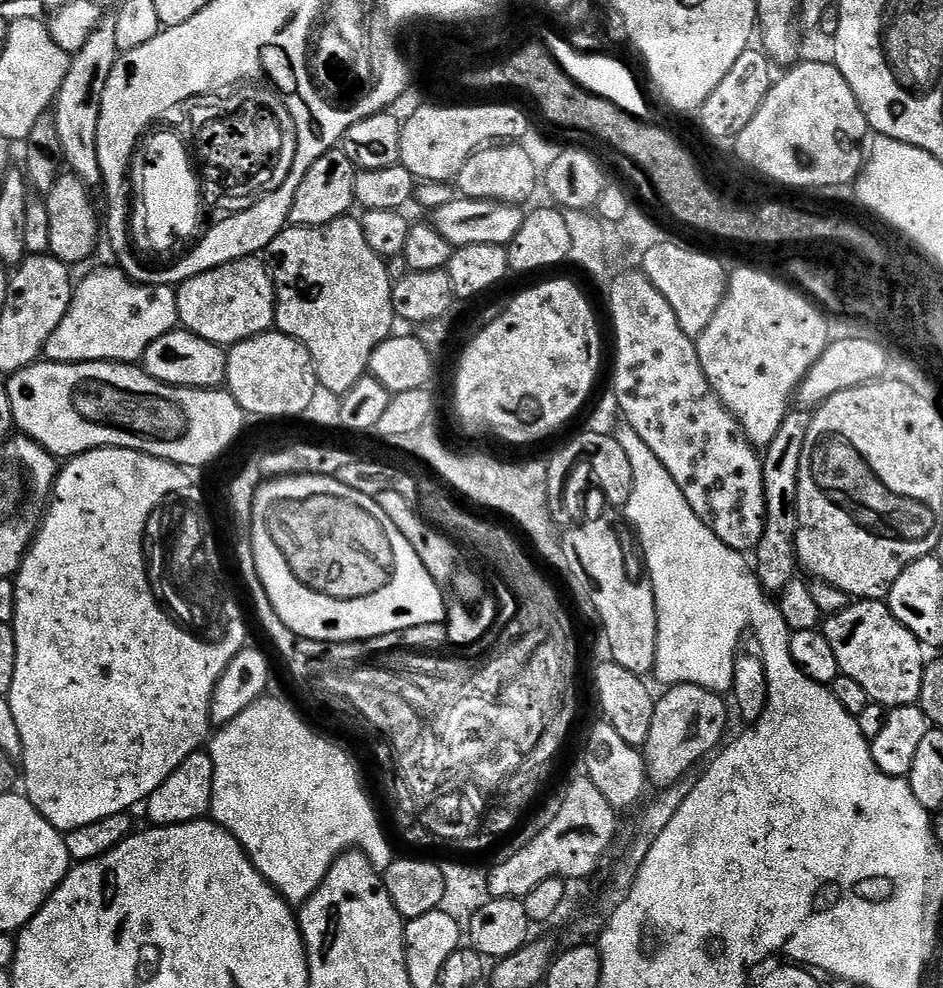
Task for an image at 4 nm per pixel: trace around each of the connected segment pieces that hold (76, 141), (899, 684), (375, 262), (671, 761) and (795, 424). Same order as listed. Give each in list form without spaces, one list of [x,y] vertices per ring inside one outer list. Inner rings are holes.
[[[101,15],[94,34],[90,34],[86,46],[82,50],[71,53],[70,70],[66,70],[66,79],[58,90],[54,107],[50,115],[58,126],[58,142],[63,163],[70,167],[71,175],[76,176],[90,190],[96,190],[104,183],[102,162],[98,162],[98,118],[102,90],[106,90],[106,82],[110,78],[110,70],[114,70],[118,50],[118,42],[114,38],[115,15]]]
[[[884,600],[849,603],[846,610],[836,612],[823,621],[822,631],[826,642],[830,642],[834,649],[834,658],[838,658],[841,673],[860,683],[871,703],[891,710],[919,701],[926,648],[894,616]]]
[[[349,214],[313,228],[285,228],[276,235],[274,242],[270,242],[266,263],[276,285],[275,327],[290,338],[301,340],[306,350],[310,350],[319,387],[333,392],[333,397],[343,396],[350,386],[354,386],[354,382],[358,382],[358,378],[368,372],[370,354],[374,354],[376,347],[393,335],[392,324],[397,323],[396,312],[392,309],[394,282],[388,277],[385,257],[370,250],[359,219]]]
[[[674,685],[664,694],[664,697],[656,700],[654,722],[650,722],[650,734],[642,745],[649,781],[655,787],[657,784],[657,789],[660,790],[689,775],[693,771],[691,768],[703,756],[711,757],[721,747],[725,739],[724,731],[728,728],[729,708],[721,693],[712,692],[698,685]]]
[[[804,410],[789,411],[778,426],[778,434],[763,449],[764,493],[766,494],[766,526],[754,550],[754,571],[761,587],[768,594],[783,593],[789,583],[797,579],[796,531],[798,530],[798,478],[802,466],[802,450],[810,430],[811,415]]]

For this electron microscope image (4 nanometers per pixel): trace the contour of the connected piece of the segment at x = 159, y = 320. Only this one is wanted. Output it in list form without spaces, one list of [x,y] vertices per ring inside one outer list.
[[[118,266],[100,268],[84,281],[75,285],[72,301],[66,310],[66,318],[58,322],[58,330],[50,334],[44,347],[44,356],[53,364],[82,364],[85,360],[109,362],[136,362],[144,351],[162,334],[177,331],[180,324],[176,288],[171,284],[140,284],[132,280]]]

